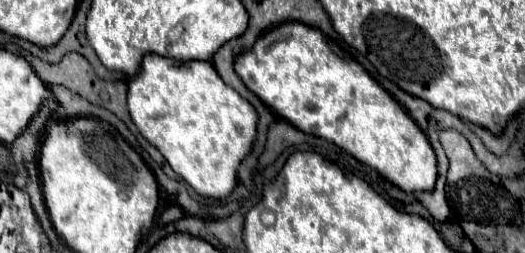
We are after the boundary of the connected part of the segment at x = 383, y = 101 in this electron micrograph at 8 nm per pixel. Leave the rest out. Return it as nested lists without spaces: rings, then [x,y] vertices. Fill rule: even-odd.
[[[283,22],[259,36],[251,48],[241,50],[235,56],[233,68],[255,96],[267,102],[273,112],[277,112],[297,130],[333,142],[361,164],[377,170],[403,192],[429,192],[435,188],[437,158],[431,144],[427,142],[427,136],[419,130],[419,126],[415,126],[415,122],[411,122],[411,118],[407,118],[407,112],[363,70],[363,66],[347,58],[345,52],[335,46],[321,30],[303,22]]]

